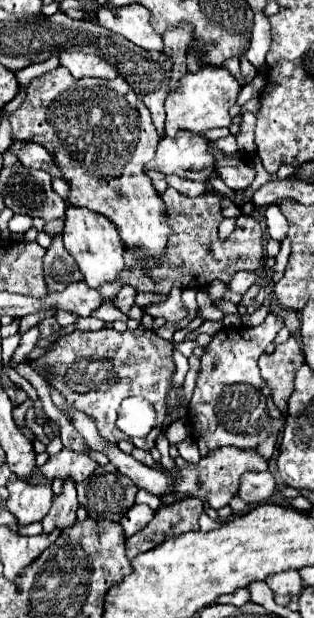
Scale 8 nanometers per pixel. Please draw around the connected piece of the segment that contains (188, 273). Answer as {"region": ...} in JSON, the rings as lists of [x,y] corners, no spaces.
{"region":[[[167,187],[165,193],[161,193],[161,199],[165,201],[167,209],[167,221],[171,223],[171,235],[167,241],[167,251],[163,253],[163,263],[159,267],[151,267],[151,271],[143,271],[139,267],[139,259],[131,255],[125,247],[125,263],[123,275],[115,279],[115,283],[103,283],[103,287],[97,287],[99,295],[103,299],[113,299],[121,287],[131,285],[137,291],[143,293],[169,293],[173,287],[179,289],[203,289],[213,281],[229,283],[231,277],[241,269],[259,269],[261,259],[265,255],[263,247],[263,233],[265,227],[261,221],[253,219],[251,215],[239,215],[235,221],[235,229],[227,239],[219,237],[219,223],[223,221],[219,195],[217,193],[203,193],[195,199],[185,197],[177,193],[175,189]]]}

